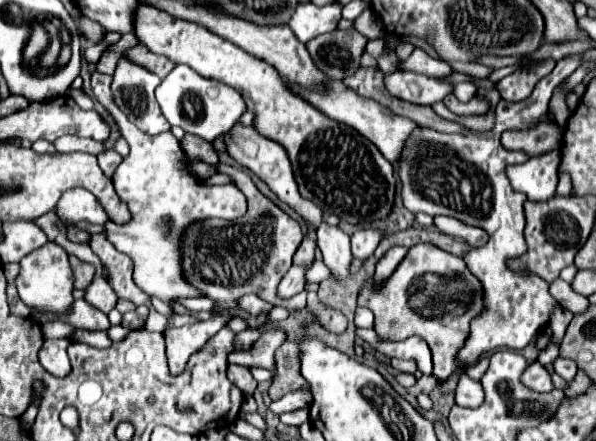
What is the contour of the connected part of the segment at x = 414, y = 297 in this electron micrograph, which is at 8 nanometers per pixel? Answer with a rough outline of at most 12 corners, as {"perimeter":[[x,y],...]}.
{"perimeter":[[408,250],[358,306],[384,340],[420,336],[444,382],[482,312],[462,258]]}

